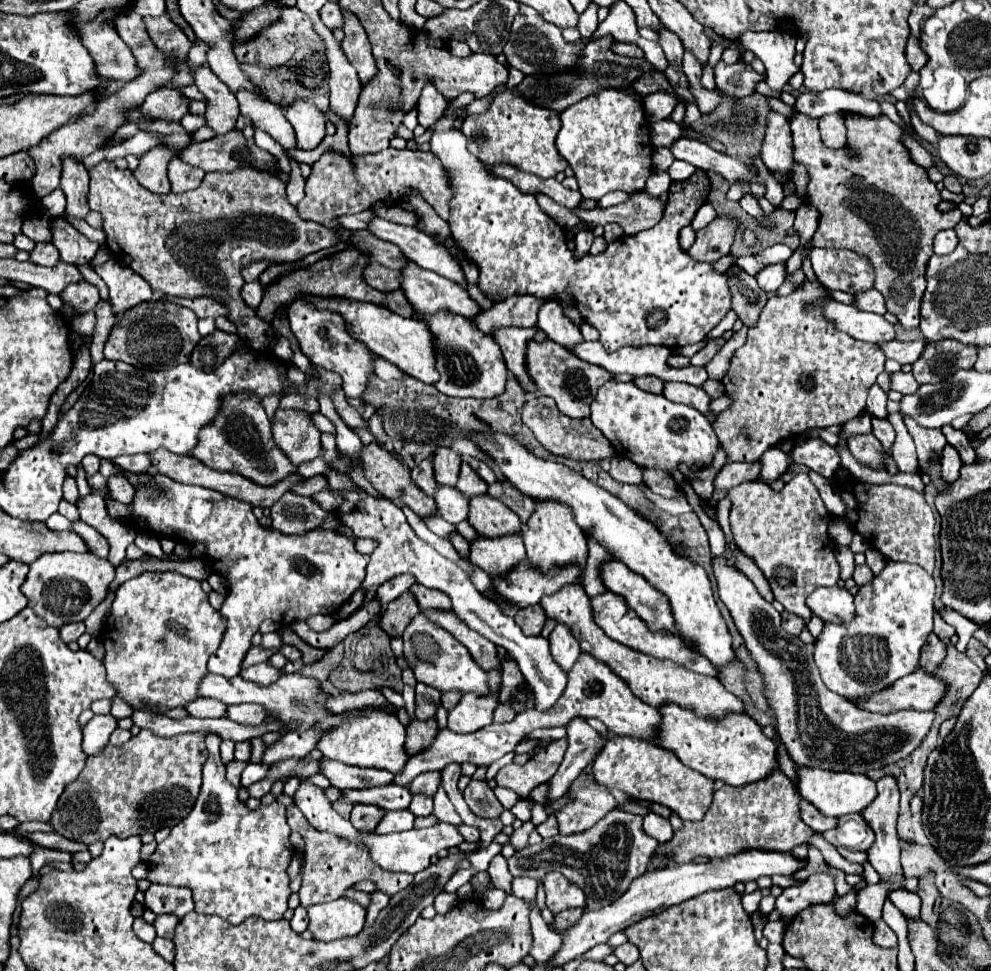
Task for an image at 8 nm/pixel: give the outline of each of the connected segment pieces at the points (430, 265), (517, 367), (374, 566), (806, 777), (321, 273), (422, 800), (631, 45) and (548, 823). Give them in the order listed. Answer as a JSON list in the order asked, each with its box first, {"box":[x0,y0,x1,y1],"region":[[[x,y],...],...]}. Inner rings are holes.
[{"box":[367,218,467,288],"region":[[[373,218],[367,230],[377,238],[399,246],[411,262],[467,288],[467,278],[457,266],[457,260],[439,242],[433,242],[433,238],[423,234],[421,230],[411,226],[399,226],[381,218]]]},{"box":[491,328,537,394],"region":[[[497,328],[491,332],[491,336],[495,338],[495,342],[499,344],[507,370],[515,374],[519,386],[525,390],[525,394],[535,394],[537,388],[531,380],[531,376],[527,374],[527,366],[525,366],[525,352],[527,352],[527,342],[533,338],[535,328]]]},{"box":[337,490,567,712],"region":[[[343,490],[343,504],[339,506],[337,516],[339,516],[341,524],[345,524],[347,528],[353,530],[355,538],[371,538],[371,540],[377,540],[377,544],[379,544],[375,548],[375,552],[371,554],[371,562],[367,566],[367,578],[363,582],[365,590],[369,590],[371,586],[379,586],[379,584],[383,584],[383,582],[391,580],[393,576],[399,576],[399,574],[413,574],[419,584],[423,584],[427,588],[443,590],[451,598],[453,612],[471,630],[489,638],[495,646],[505,648],[519,662],[523,678],[535,694],[535,710],[545,712],[551,706],[555,706],[555,702],[561,698],[561,694],[565,690],[567,674],[551,658],[547,638],[525,636],[511,616],[503,614],[503,610],[499,610],[497,606],[491,606],[491,602],[487,602],[487,598],[483,598],[475,590],[475,586],[471,584],[465,570],[461,570],[455,562],[447,560],[445,556],[441,556],[433,546],[423,542],[411,530],[401,508],[393,506],[393,502],[387,498],[381,498],[381,500],[371,498],[365,490],[359,490],[359,492]]]},{"box":[797,766,875,816],"region":[[[797,766],[797,790],[803,800],[811,802],[817,810],[821,810],[827,816],[845,816],[863,812],[865,806],[869,806],[875,800],[875,782],[867,778],[865,774],[853,774],[853,772],[827,772],[819,768],[809,766]]]},{"box":[257,248,413,322],"region":[[[345,248],[345,250],[339,250],[335,254],[331,254],[331,258],[323,258],[307,268],[301,268],[301,270],[295,270],[283,278],[279,278],[275,284],[271,284],[265,294],[263,294],[263,300],[261,304],[257,306],[257,314],[259,318],[263,318],[265,322],[273,322],[273,316],[275,316],[275,310],[279,304],[285,304],[289,306],[293,300],[295,300],[295,294],[315,294],[315,296],[343,296],[343,298],[351,298],[351,300],[365,300],[365,302],[371,302],[371,304],[379,304],[379,306],[385,306],[389,308],[391,312],[399,312],[401,316],[411,316],[413,314],[413,306],[409,304],[409,300],[405,298],[405,292],[403,290],[395,290],[395,292],[379,292],[379,290],[373,290],[371,286],[365,284],[363,280],[363,270],[367,268],[369,264],[369,258],[357,250],[357,248]]]},{"box":[409,794,433,816],"region":[[[413,794],[413,800],[411,800],[409,810],[415,816],[429,816],[433,812],[433,798],[421,796],[421,794]]]},{"box":[611,40,643,58],"region":[[[613,40],[611,50],[613,50],[615,54],[621,54],[621,56],[643,58],[643,50],[637,46],[637,42],[619,42],[619,40]]]},{"box":[535,814,559,838],"region":[[[551,814],[551,816],[549,816],[541,826],[537,826],[535,830],[537,830],[543,838],[551,838],[551,836],[555,836],[555,834],[559,832],[559,830],[557,830],[557,826],[555,826],[555,816]]]}]

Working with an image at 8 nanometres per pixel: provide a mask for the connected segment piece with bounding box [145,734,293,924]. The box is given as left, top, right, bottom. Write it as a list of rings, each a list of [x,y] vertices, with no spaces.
[[[207,734],[209,758],[203,766],[199,798],[191,814],[173,826],[169,838],[159,842],[155,852],[145,860],[147,880],[153,884],[191,888],[197,914],[215,914],[231,924],[239,924],[249,916],[281,920],[291,896],[287,868],[293,858],[285,806],[273,802],[249,810],[237,798],[239,788],[225,778],[219,744],[219,736]]]

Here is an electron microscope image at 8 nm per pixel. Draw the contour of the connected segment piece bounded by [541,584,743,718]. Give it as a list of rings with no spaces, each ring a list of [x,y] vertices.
[[[579,584],[565,586],[559,592],[545,596],[541,600],[541,606],[549,618],[553,618],[555,622],[567,624],[571,628],[571,632],[575,634],[575,638],[579,640],[581,648],[585,652],[591,652],[595,658],[603,660],[619,678],[623,678],[627,682],[631,692],[645,704],[659,708],[667,702],[673,702],[683,708],[695,710],[699,716],[709,716],[709,718],[723,718],[729,712],[743,712],[743,702],[737,696],[733,696],[731,692],[727,692],[717,678],[695,674],[695,672],[687,670],[685,666],[679,666],[675,662],[657,660],[653,656],[635,652],[623,644],[617,644],[615,640],[607,638],[607,634],[603,634],[603,630],[593,624],[589,596],[583,592],[583,588]]]

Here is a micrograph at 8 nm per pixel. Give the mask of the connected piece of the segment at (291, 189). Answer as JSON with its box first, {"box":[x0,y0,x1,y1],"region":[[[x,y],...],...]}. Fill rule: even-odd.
{"box":[287,160,305,206],"region":[[[291,160],[291,182],[287,184],[287,200],[291,206],[297,206],[299,200],[303,198],[305,190],[305,178],[299,172],[299,166],[295,160]]]}

